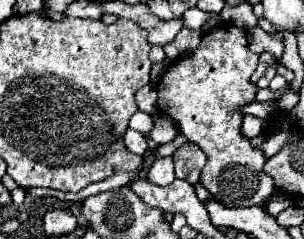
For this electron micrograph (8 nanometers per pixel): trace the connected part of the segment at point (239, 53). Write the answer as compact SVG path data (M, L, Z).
M218 23L206 31L200 47L174 61L158 83L158 109L170 115L184 137L196 143L208 157L200 183L212 193L216 201L234 207L262 205L274 191L274 181L262 171L266 157L250 145L240 131L240 107L254 101L258 91L250 83L256 71L258 55L248 47L248 31L236 25Z

